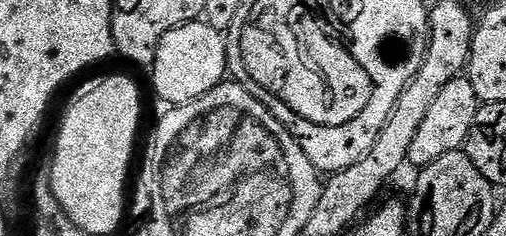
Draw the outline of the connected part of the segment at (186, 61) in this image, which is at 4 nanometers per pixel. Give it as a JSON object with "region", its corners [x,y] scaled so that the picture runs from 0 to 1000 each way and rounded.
{"region":[[[403,89],[364,97],[360,114],[338,123],[310,178],[310,220],[302,246],[298,314],[302,314],[302,386],[326,432],[326,445],[375,436],[425,377],[447,331],[453,246],[445,203],[447,153],[427,131]]]}

